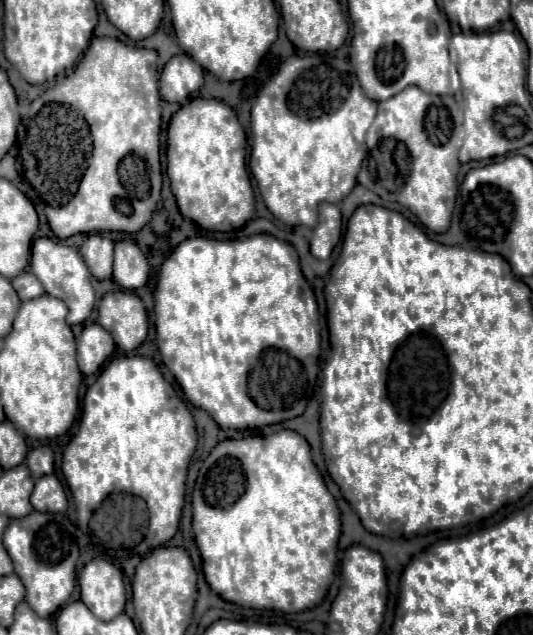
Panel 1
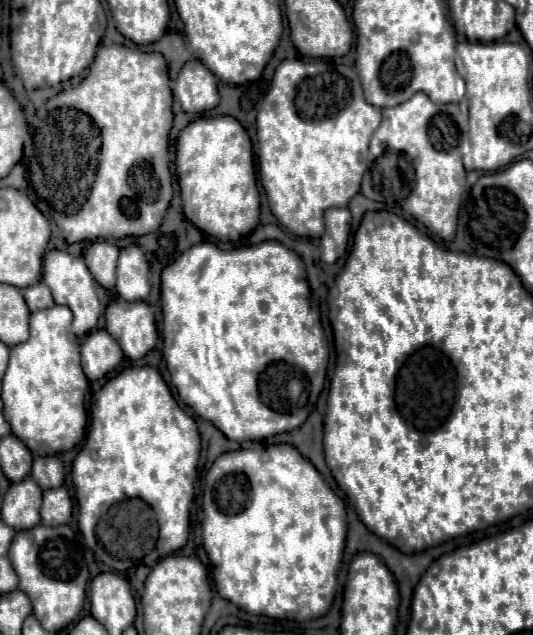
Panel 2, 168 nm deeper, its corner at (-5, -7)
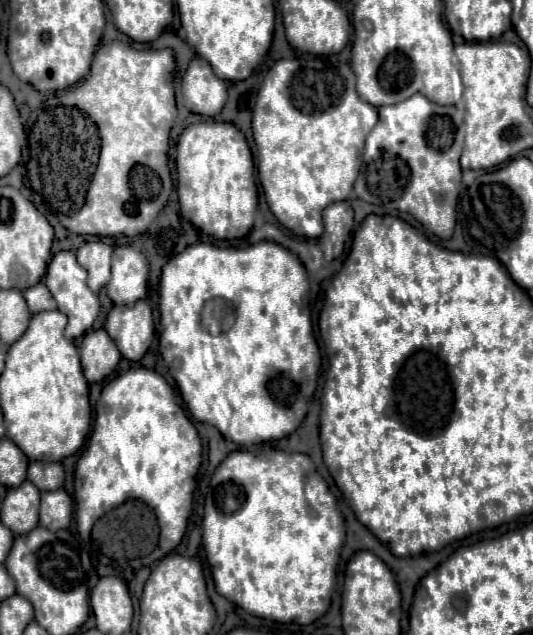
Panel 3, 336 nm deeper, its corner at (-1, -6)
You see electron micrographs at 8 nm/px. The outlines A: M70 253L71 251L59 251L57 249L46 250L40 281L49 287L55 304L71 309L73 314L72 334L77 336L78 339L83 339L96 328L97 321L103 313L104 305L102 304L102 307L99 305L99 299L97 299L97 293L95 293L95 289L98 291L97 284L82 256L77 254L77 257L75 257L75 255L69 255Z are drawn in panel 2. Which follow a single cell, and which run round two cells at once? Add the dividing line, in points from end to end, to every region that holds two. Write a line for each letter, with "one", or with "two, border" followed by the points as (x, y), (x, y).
A: one

